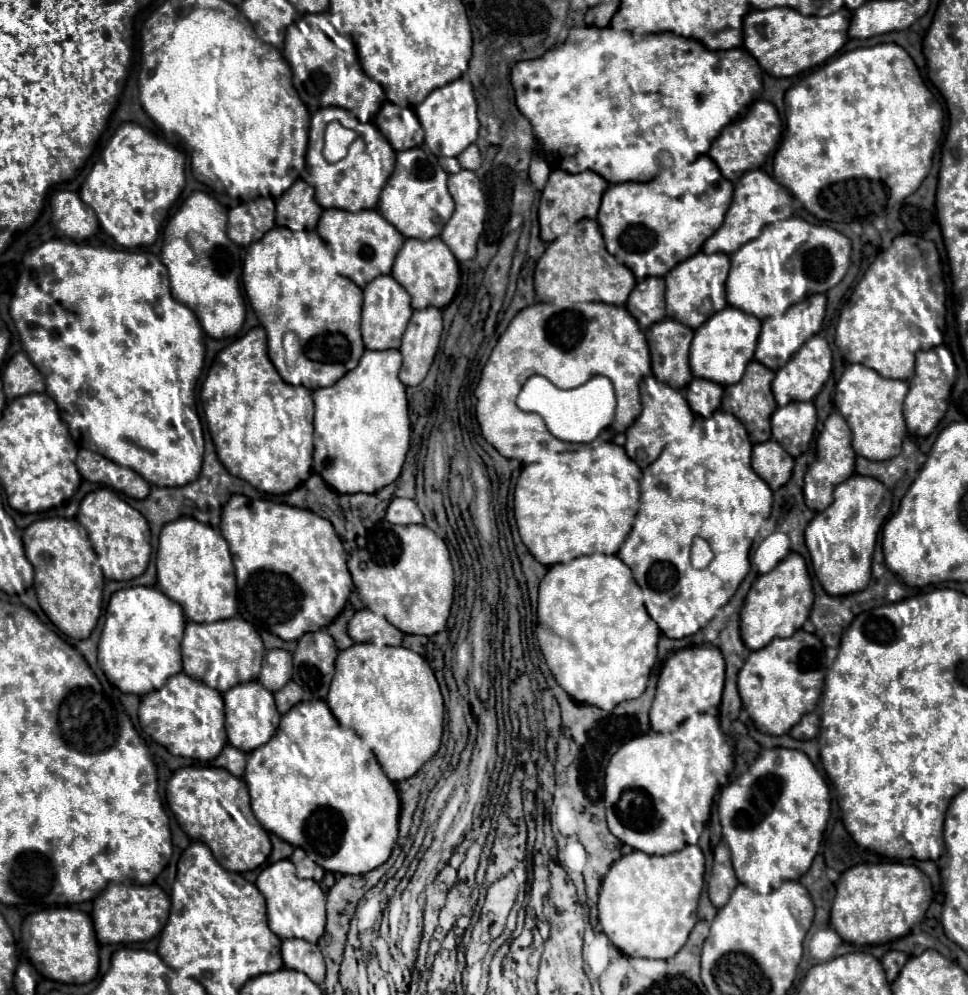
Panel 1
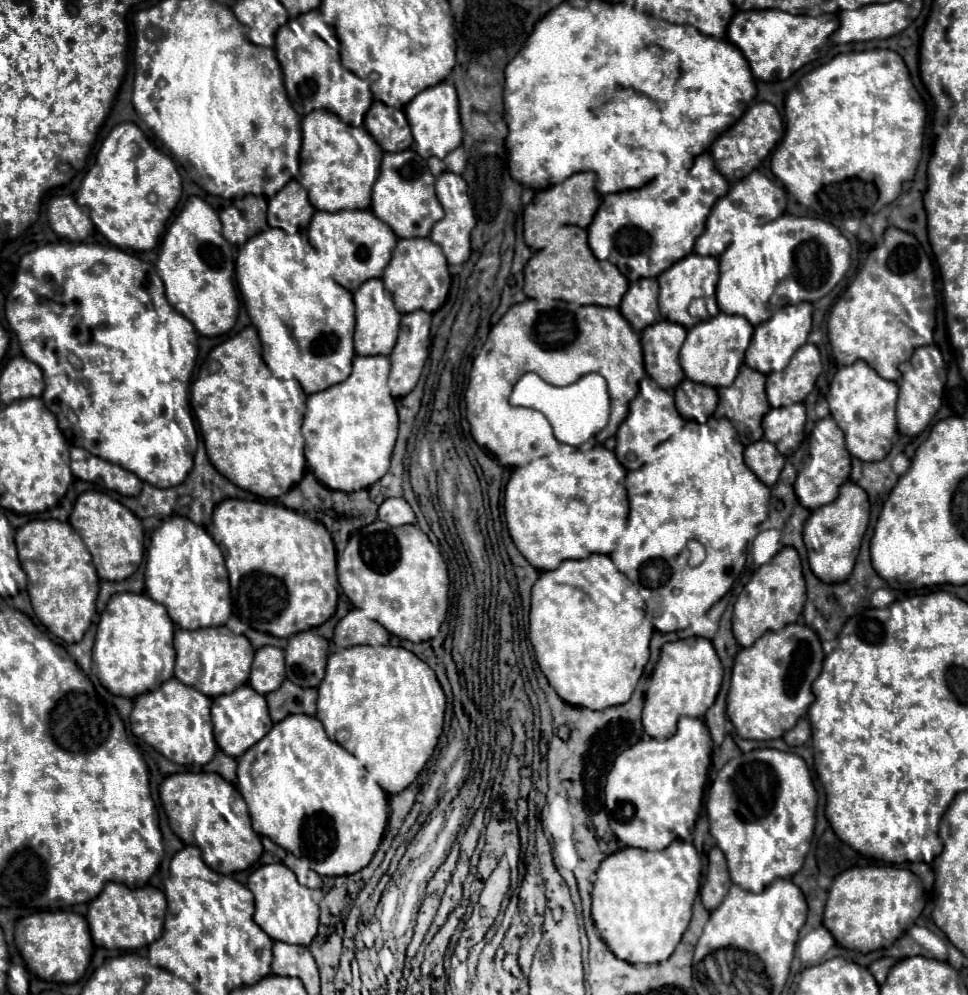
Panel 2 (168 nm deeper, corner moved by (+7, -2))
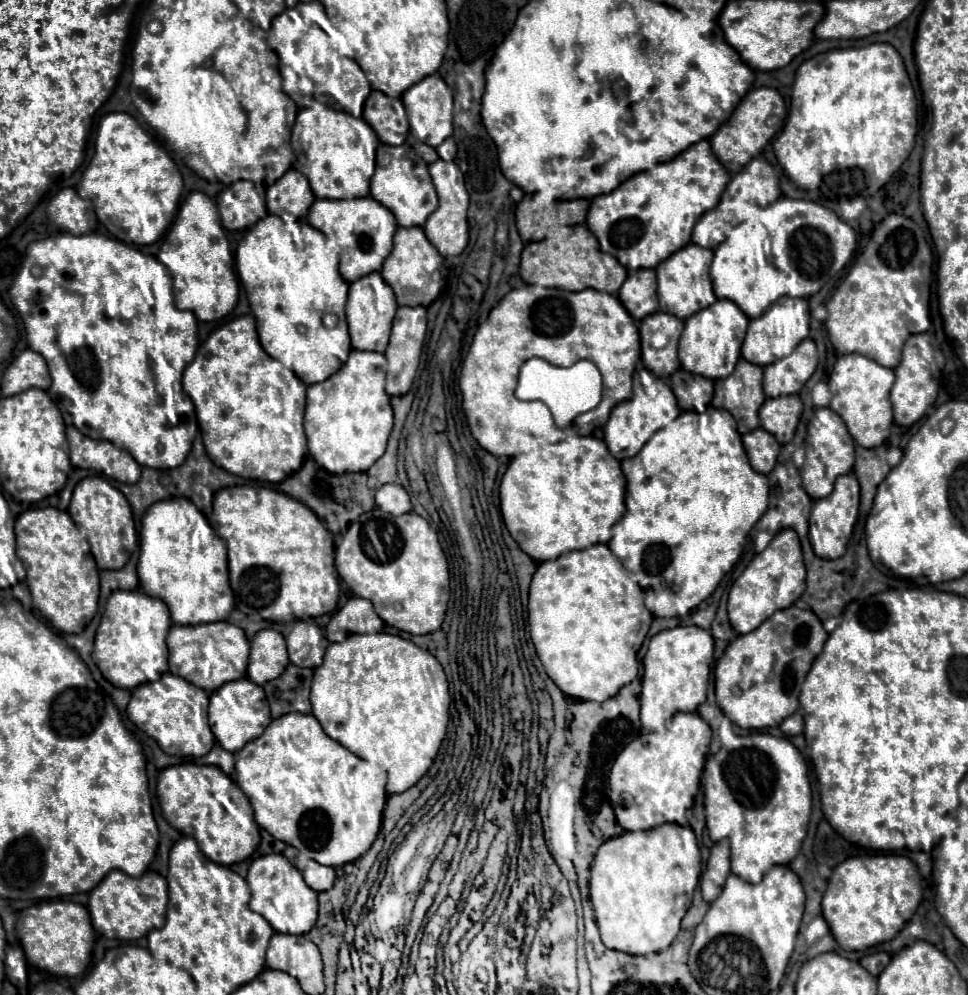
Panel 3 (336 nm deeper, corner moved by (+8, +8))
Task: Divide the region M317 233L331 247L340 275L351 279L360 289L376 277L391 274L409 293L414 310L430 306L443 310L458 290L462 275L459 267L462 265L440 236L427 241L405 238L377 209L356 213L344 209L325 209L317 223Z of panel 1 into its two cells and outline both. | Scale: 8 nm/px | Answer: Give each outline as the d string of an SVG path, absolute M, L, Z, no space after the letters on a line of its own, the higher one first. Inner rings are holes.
M325 209L317 223L317 233L321 240L331 247L340 275L351 279L360 289L376 277L391 274L397 253L405 241L403 234L377 209L356 213L344 209Z
M438 237L423 241L415 238L405 238L402 249L397 253L391 276L407 290L411 297L411 308L414 310L426 309L434 306L443 310L454 298L458 290L461 263L457 262L451 249Z

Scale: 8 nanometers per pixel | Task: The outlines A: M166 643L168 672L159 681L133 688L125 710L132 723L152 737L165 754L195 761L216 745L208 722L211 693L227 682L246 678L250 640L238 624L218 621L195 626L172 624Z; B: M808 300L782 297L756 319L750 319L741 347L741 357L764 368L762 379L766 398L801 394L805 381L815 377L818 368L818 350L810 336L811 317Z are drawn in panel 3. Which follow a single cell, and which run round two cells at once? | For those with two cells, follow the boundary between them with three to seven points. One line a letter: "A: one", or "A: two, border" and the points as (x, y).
A: two, border (168, 672), (170, 671), (182, 676), (210, 695)
B: two, border (808, 337), (805, 337), (785, 356), (771, 361), (764, 368)

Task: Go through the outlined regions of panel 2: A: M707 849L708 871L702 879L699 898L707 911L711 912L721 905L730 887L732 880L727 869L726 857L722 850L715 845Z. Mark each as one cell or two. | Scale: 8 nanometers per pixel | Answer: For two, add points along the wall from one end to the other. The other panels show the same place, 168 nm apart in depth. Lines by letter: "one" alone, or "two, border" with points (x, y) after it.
A: one

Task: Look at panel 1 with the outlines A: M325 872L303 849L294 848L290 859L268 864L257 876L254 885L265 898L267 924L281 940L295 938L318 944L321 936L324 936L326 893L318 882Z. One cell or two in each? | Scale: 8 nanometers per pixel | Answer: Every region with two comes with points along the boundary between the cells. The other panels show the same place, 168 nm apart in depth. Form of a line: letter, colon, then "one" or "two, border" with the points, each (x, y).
A: two, border (290, 859), (294, 865), (295, 872), (299, 876), (312, 878), (317, 882)

